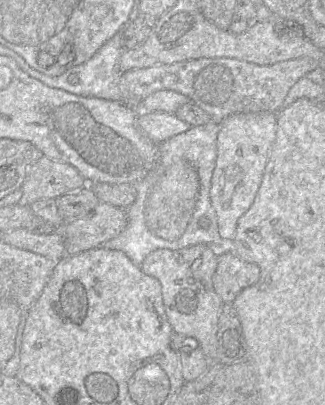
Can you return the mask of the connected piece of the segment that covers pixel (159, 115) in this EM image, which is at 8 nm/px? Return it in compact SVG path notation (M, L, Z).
M165 112L139 113L137 121L139 127L156 144L191 128L191 125L177 118L175 114Z

